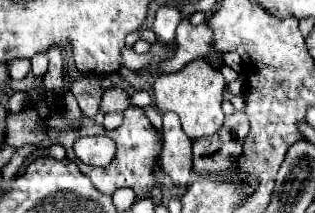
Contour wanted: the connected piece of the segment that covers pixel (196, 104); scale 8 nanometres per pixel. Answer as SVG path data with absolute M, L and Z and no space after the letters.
M204 59L192 61L184 65L180 71L160 75L154 83L154 103L158 111L174 111L180 117L184 133L196 141L208 135L214 135L224 121L222 113L222 91L226 87L226 81L220 71L212 69Z

